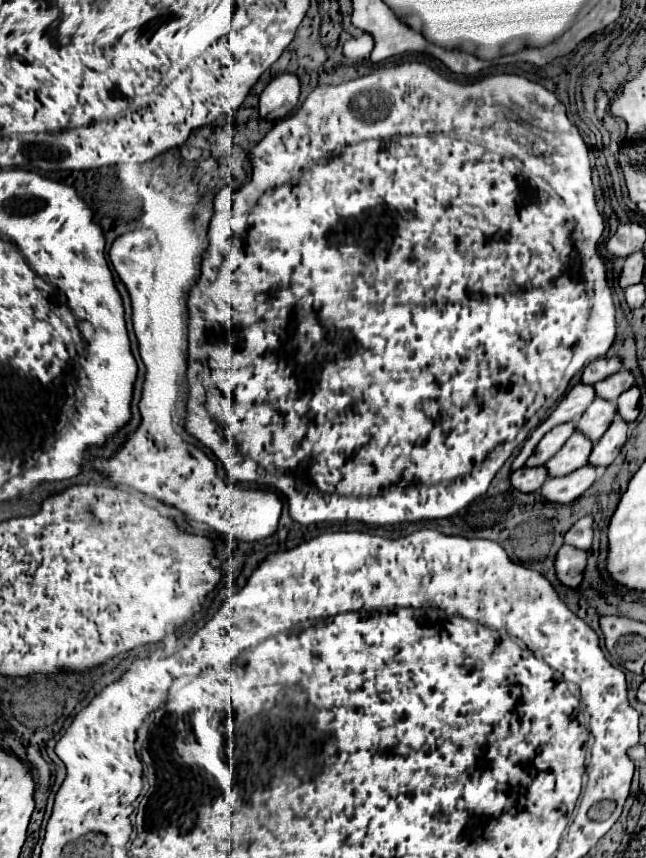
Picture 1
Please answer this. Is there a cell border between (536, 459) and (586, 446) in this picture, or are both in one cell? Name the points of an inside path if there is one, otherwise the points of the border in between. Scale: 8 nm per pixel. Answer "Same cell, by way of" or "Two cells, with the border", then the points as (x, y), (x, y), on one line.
Two cells, with the border (544, 466), (566, 444), (566, 441), (577, 430)

